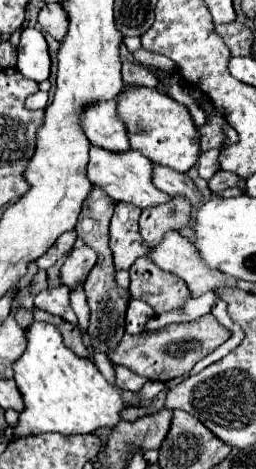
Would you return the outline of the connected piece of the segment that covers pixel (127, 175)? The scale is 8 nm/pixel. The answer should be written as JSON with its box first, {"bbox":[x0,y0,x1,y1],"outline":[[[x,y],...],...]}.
{"bbox":[88,146,170,210],"outline":[[[92,146],[88,162],[88,178],[92,184],[100,184],[100,188],[104,188],[116,202],[132,202],[142,210],[166,204],[170,200],[166,192],[158,190],[152,184],[152,162],[136,150],[118,154],[118,152],[104,152],[102,148]]]}

